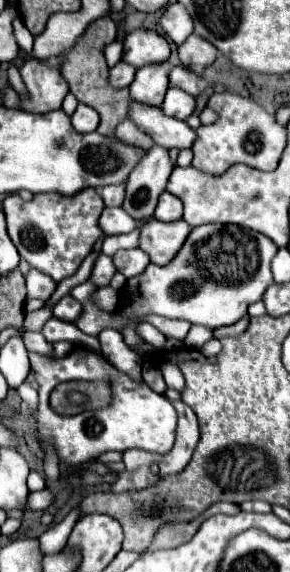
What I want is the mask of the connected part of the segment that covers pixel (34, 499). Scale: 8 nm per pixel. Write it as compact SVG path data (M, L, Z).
M43 489L43 491L37 491L37 493L29 493L27 507L33 509L33 511L45 511L45 509L51 507L53 501L55 501L55 495L49 489Z

